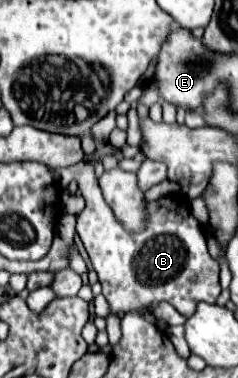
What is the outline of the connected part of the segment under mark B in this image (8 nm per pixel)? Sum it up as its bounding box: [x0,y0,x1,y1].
[53,161,221,347]

